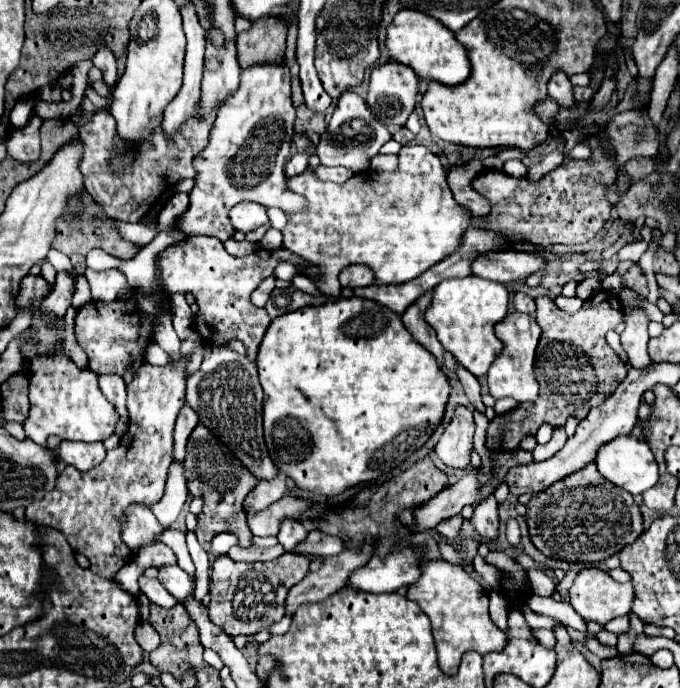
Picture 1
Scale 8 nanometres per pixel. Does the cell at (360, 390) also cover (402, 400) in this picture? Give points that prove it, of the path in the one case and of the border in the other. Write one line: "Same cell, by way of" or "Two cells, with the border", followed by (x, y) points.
Same cell, by way of (381, 394)

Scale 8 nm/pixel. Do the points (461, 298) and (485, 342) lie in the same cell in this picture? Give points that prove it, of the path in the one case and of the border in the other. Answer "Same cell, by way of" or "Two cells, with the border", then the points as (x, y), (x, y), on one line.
Same cell, by way of (463, 321)

